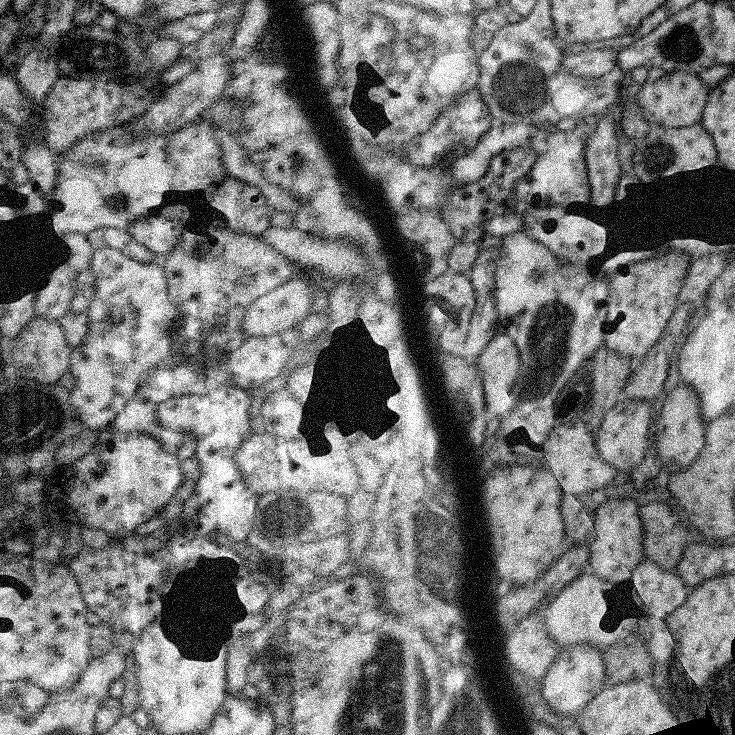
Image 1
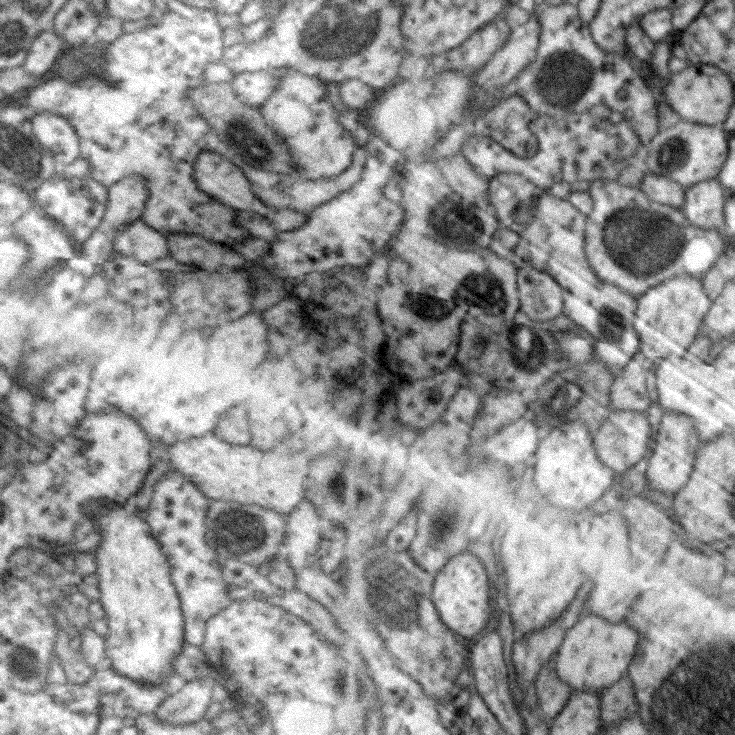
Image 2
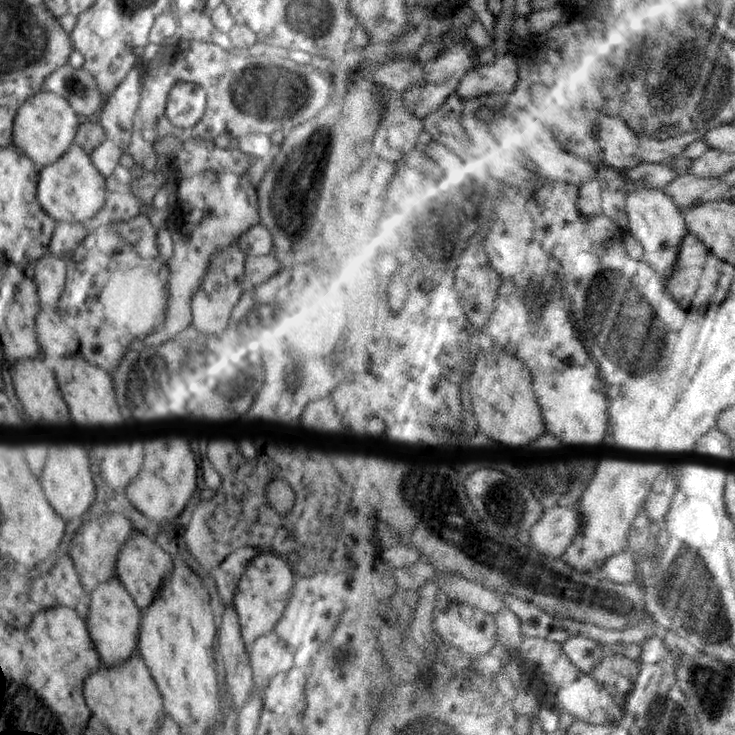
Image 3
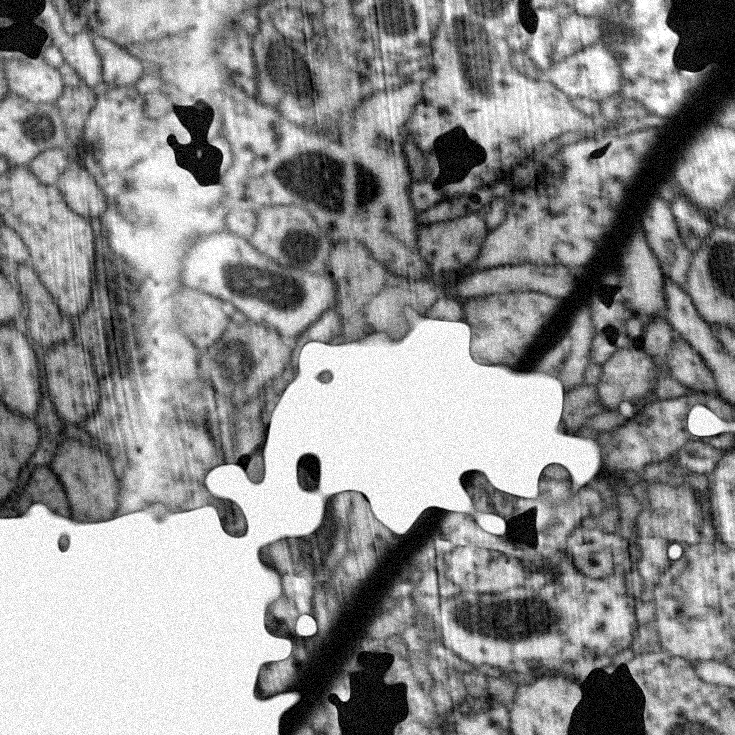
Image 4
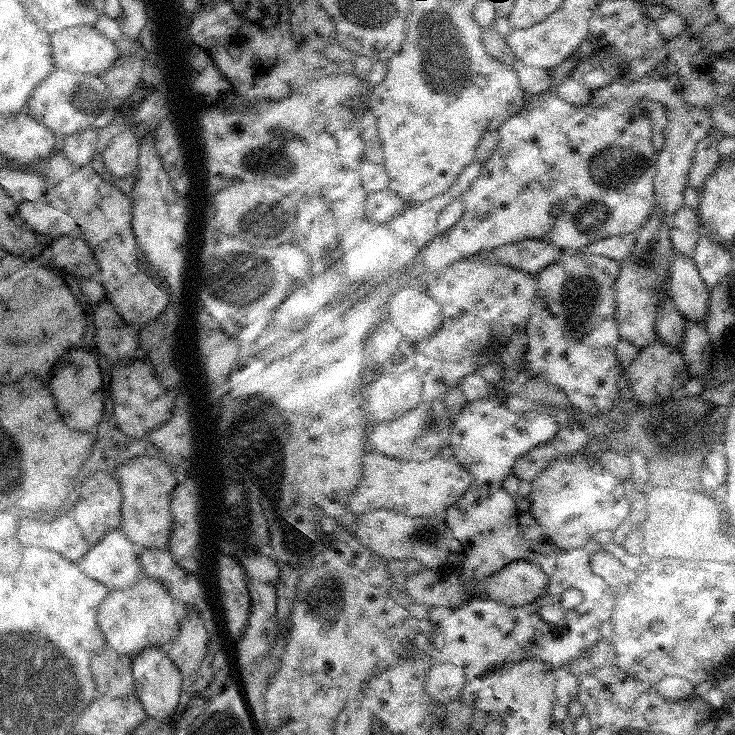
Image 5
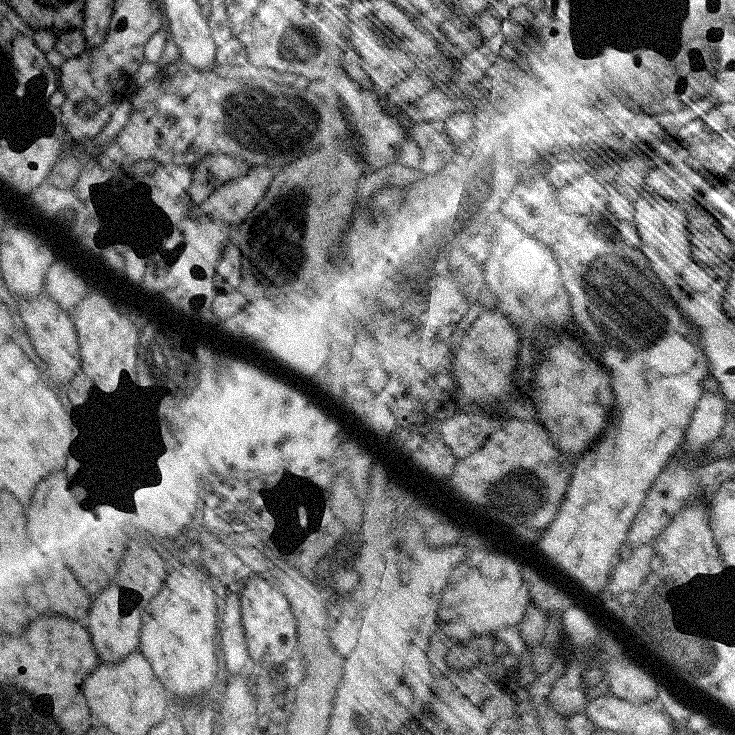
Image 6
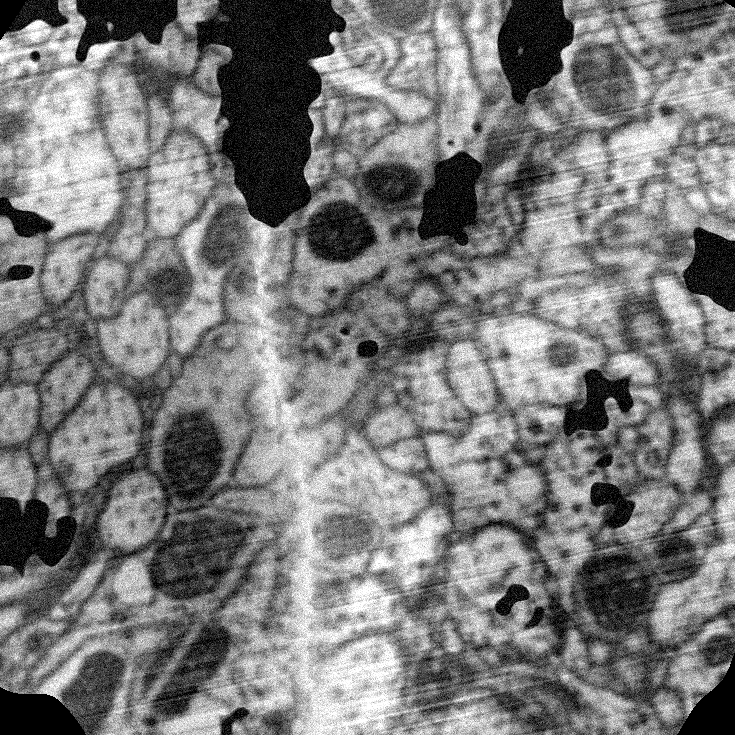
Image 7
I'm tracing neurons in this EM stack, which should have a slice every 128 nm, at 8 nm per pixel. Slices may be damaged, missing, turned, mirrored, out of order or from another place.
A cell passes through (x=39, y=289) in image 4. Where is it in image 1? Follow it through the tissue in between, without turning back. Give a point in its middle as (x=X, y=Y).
(x=644, y=382)

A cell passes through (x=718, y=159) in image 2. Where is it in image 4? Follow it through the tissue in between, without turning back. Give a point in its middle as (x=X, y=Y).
(x=20, y=131)

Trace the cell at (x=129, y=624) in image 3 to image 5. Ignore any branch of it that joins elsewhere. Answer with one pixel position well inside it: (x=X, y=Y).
(x=114, y=563)

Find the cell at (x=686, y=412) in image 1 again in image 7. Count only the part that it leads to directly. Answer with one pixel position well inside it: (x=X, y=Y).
(x=63, y=270)

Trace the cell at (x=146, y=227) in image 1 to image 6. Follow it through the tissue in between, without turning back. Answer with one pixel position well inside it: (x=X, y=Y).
(x=679, y=182)

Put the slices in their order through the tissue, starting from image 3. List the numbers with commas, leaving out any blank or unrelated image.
3, 6, 2, 7, 1, 5, 4

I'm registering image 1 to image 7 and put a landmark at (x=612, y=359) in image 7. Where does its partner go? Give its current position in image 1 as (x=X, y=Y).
(x=155, y=223)

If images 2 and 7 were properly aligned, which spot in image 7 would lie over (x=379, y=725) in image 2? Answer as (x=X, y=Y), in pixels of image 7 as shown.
(x=131, y=675)

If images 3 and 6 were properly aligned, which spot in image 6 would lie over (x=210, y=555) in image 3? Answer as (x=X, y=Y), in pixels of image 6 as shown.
(x=215, y=583)

